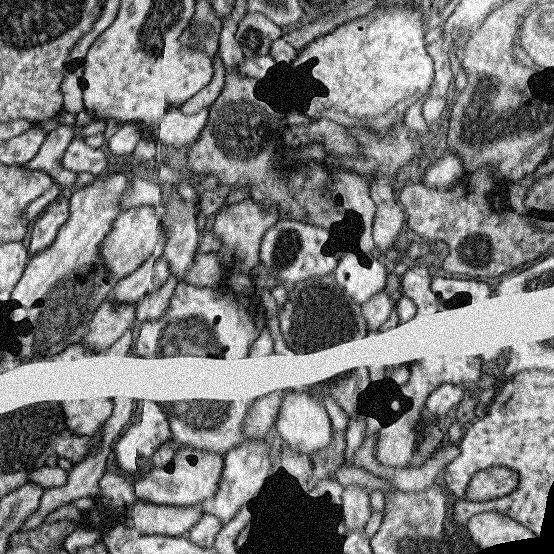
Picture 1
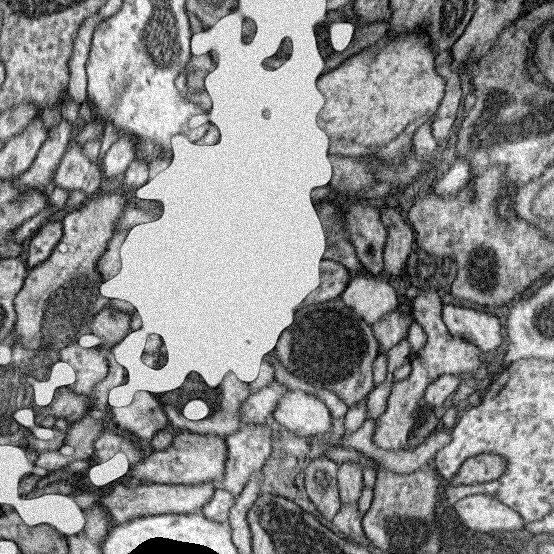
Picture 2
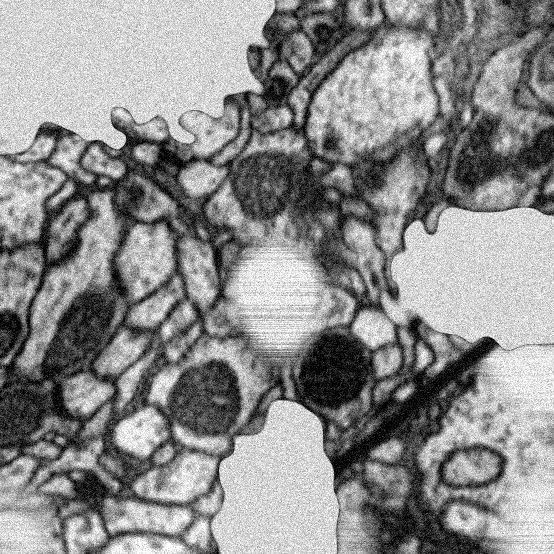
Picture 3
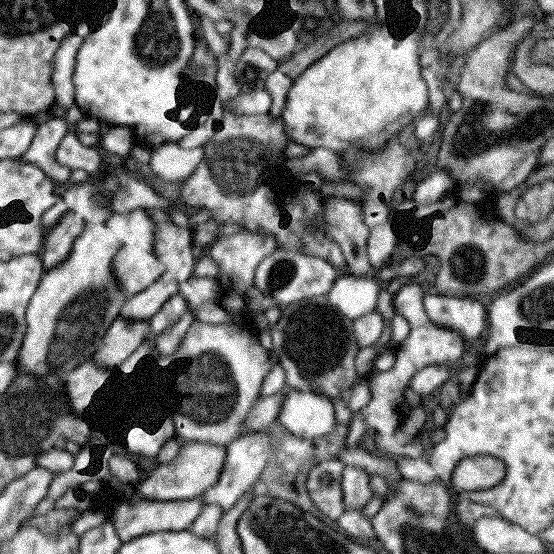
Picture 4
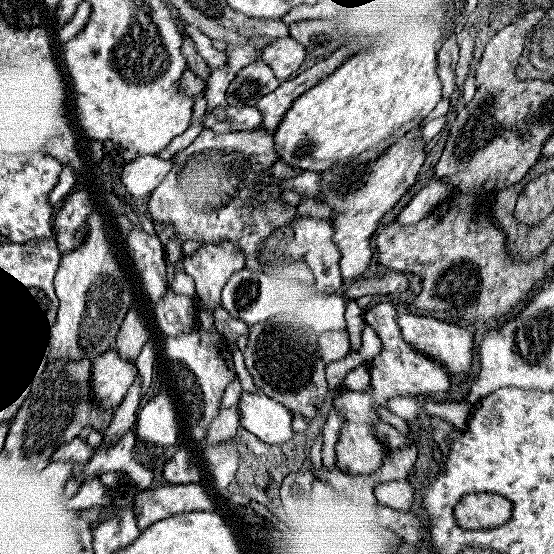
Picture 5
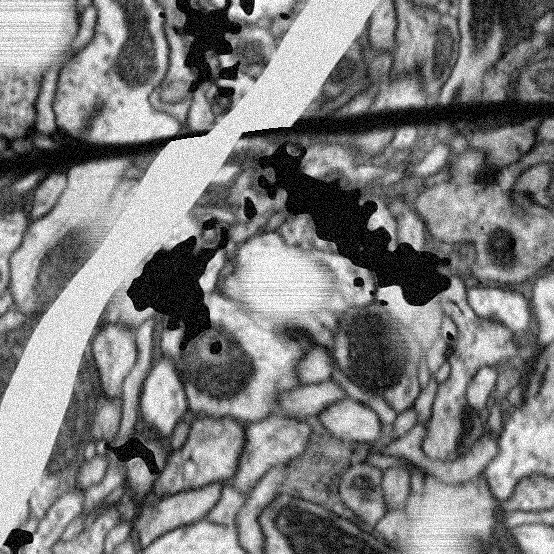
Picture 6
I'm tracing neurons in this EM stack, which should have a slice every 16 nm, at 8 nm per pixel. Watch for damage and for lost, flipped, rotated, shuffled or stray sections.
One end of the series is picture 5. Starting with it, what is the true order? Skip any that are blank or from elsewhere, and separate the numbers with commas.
5, 3, 4, 1, 2, 6

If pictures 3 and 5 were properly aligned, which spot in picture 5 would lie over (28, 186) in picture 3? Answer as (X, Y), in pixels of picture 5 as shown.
(23, 182)

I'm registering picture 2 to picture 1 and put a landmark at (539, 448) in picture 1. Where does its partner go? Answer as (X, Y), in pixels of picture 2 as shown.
(530, 434)

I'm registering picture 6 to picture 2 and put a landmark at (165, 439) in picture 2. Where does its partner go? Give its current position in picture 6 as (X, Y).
(182, 432)

